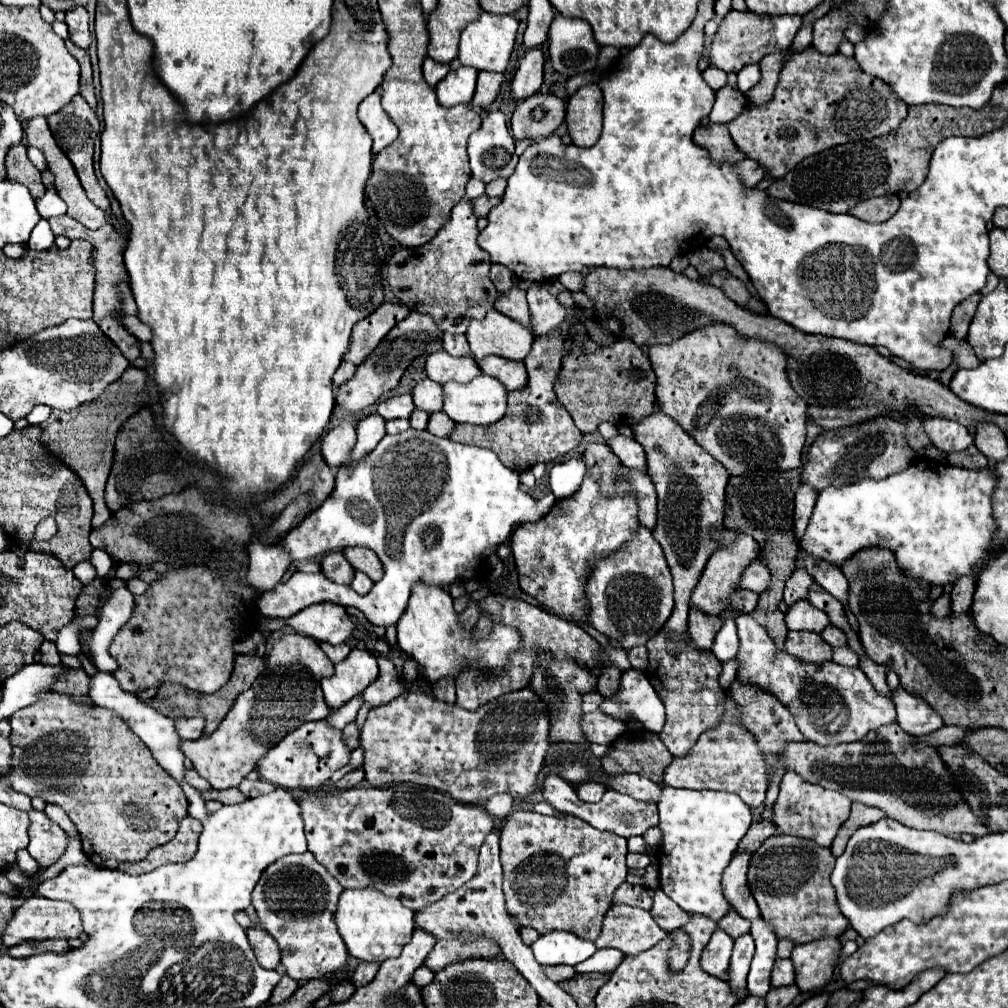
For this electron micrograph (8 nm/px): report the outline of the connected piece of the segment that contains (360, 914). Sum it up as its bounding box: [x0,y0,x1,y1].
[336,890,414,964]

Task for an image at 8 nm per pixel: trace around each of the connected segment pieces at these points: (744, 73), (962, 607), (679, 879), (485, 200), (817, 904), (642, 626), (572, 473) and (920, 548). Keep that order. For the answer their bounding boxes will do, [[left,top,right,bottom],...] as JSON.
[[738,64,762,94],[950,574,976,614],[658,786,752,922],[472,196,502,218],[748,836,848,944],[586,528,674,650],[550,458,586,500],[800,460,996,586]]

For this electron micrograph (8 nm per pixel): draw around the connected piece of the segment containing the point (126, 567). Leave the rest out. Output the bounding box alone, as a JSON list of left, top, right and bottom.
[114,564,138,580]

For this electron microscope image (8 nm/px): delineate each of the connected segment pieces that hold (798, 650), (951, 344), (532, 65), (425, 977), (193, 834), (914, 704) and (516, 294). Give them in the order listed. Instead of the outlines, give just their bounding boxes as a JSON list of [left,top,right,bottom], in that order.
[[784,632,832,664],[944,336,982,370],[512,46,544,102],[412,966,434,988],[118,815,202,874],[894,688,944,736],[494,284,530,326]]

